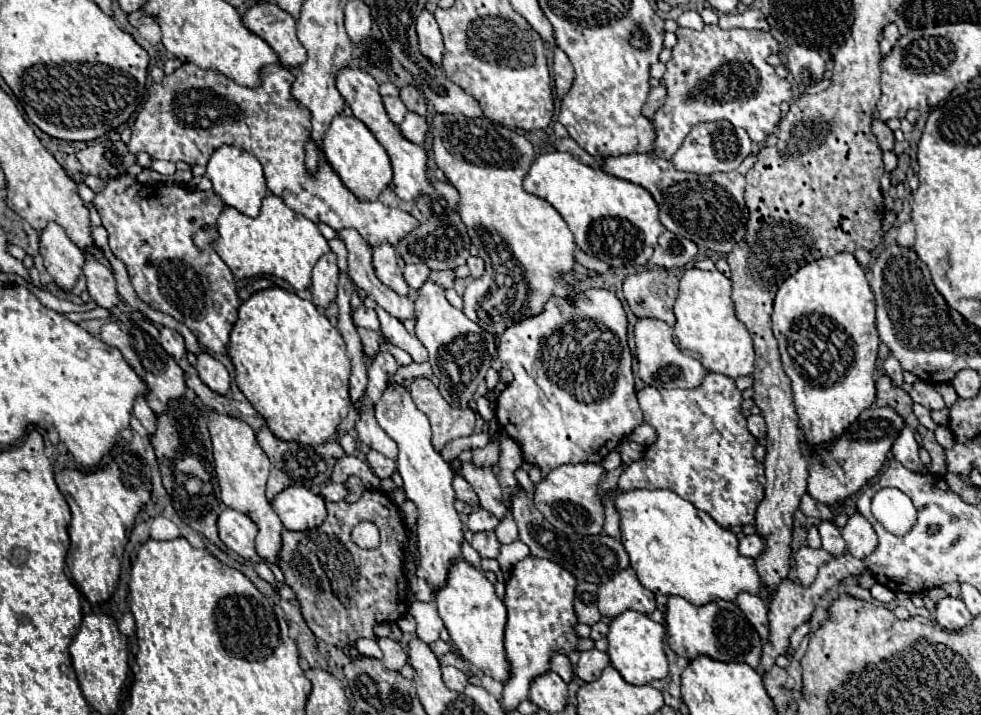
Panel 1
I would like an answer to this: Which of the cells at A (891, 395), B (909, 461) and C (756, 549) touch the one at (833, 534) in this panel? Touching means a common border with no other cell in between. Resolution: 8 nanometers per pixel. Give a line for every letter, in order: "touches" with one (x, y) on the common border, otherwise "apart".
A: apart
B: apart
C: apart

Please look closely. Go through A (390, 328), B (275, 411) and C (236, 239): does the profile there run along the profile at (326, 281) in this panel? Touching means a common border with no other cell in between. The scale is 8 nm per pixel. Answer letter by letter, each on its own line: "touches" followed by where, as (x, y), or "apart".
A: apart
B: touches (315, 305)
C: touches (313, 268)

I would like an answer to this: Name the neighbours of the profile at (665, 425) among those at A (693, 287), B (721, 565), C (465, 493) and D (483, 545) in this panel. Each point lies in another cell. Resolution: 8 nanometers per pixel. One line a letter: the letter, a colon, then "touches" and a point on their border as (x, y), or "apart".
A: touches (721, 373)
B: touches (681, 497)
C: apart
D: apart

